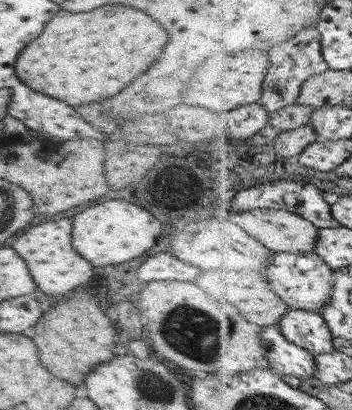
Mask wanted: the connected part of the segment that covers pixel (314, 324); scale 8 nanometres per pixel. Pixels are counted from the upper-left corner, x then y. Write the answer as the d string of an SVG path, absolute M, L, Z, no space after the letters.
M296 308L280 323L281 330L298 346L315 355L335 352L334 334L322 312Z

